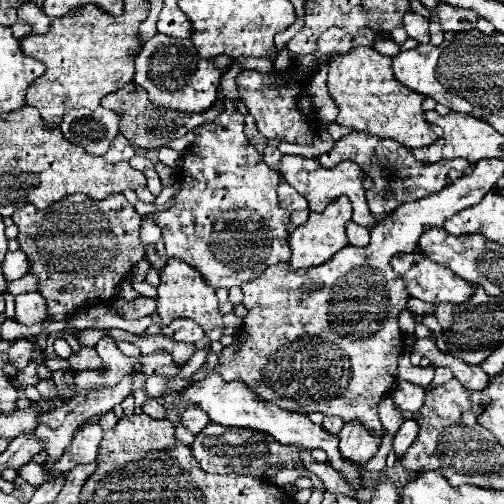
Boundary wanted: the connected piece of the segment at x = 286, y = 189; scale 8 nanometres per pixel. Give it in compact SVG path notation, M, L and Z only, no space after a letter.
M280 180L280 186L278 186L278 206L280 208L286 208L286 210L308 210L308 202L302 194L298 194L294 190L294 186L286 184L284 180Z

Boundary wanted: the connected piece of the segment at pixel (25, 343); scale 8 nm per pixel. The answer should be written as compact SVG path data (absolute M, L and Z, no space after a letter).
M20 338L16 342L12 342L10 350L8 350L8 356L10 356L10 362L16 366L16 368L26 368L28 362L32 360L32 352L34 352L34 346L30 340L26 338Z

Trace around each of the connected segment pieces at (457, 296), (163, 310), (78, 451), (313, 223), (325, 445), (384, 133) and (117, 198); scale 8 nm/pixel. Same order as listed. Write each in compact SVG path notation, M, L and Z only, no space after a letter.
M410 252L410 254L398 254L392 258L392 268L402 276L408 294L414 298L420 298L424 302L432 302L432 304L440 304L440 302L450 302L450 304L464 304L470 300L474 288L470 282L466 282L464 278L458 278L452 270L448 270L442 264L432 262L430 258L426 258L420 252Z
M170 258L168 264L162 268L162 278L158 286L158 314L166 326L176 318L194 320L198 326L202 326L210 342L218 342L224 332L224 322L222 322L222 314L218 312L218 300L214 288L206 286L206 280L182 260Z
M88 422L86 426L82 426L82 428L74 434L74 440L72 440L70 446L64 450L62 458L52 464L52 472L54 472L54 474L70 472L70 470L72 470L74 466L78 466L78 464L96 462L98 444L100 444L102 436L104 436L104 430L100 428L100 424Z
M340 196L338 200L330 202L322 212L310 212L308 222L304 226L298 226L290 232L288 236L288 244L292 248L292 270L300 270L300 268L310 268L310 266L318 266L328 262L338 250L342 250L344 246L348 246L348 238L344 232L346 222L352 218L352 206L350 200L346 196Z
M206 374L206 378L190 384L188 388L182 388L180 396L188 404L200 406L210 416L212 422L222 424L226 428L228 426L252 428L252 430L260 430L260 432L266 432L266 434L274 436L282 444L304 446L308 450L322 448L328 454L328 462L334 470L342 472L346 476L346 480L350 480L352 484L360 484L360 466L350 466L350 462L344 462L342 454L338 454L338 436L332 436L320 424L310 422L310 418L306 414L290 412L290 410L284 410L280 406L274 406L272 402L262 400L244 382L238 382L238 380L236 382L226 382L226 380L222 380L220 374Z
M356 46L328 64L328 90L340 108L336 122L352 130L364 130L374 136L394 138L408 148L424 148L438 140L424 120L422 94L402 86L392 74L392 58L378 54L368 46Z
M72 194L54 202L46 210L36 210L34 206L24 206L12 216L18 226L20 250L30 258L30 272L40 278L40 294L48 302L50 322L66 322L70 314L84 306L108 304L114 298L116 286L130 274L134 264L144 258L144 246L140 242L140 222L142 216L128 204L124 194L112 194L104 202L96 202L86 194Z

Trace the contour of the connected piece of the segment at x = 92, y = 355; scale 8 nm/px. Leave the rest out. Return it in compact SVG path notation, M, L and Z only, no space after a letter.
M82 348L78 354L72 354L68 358L70 362L70 368L72 370L96 370L98 366L102 366L102 360L98 358L96 350L94 348Z

